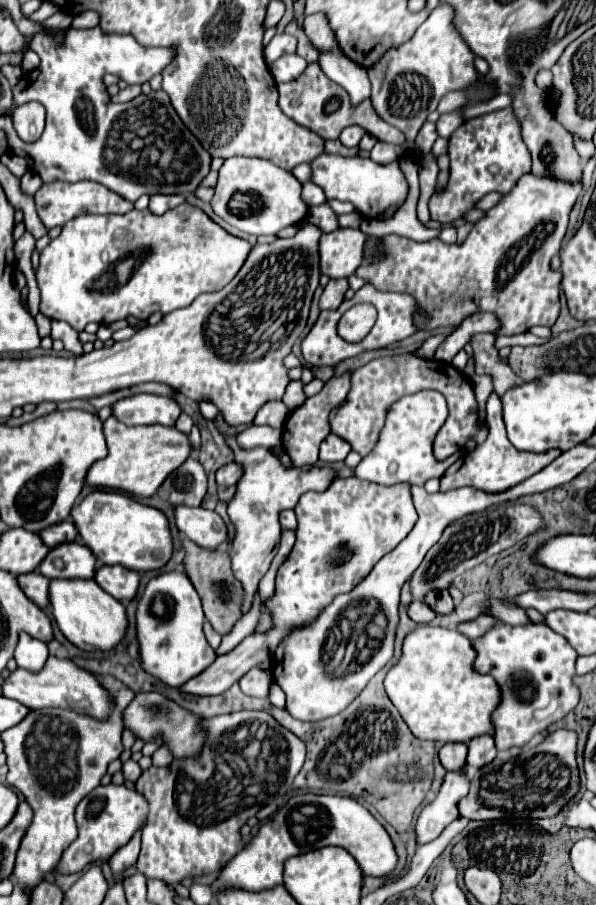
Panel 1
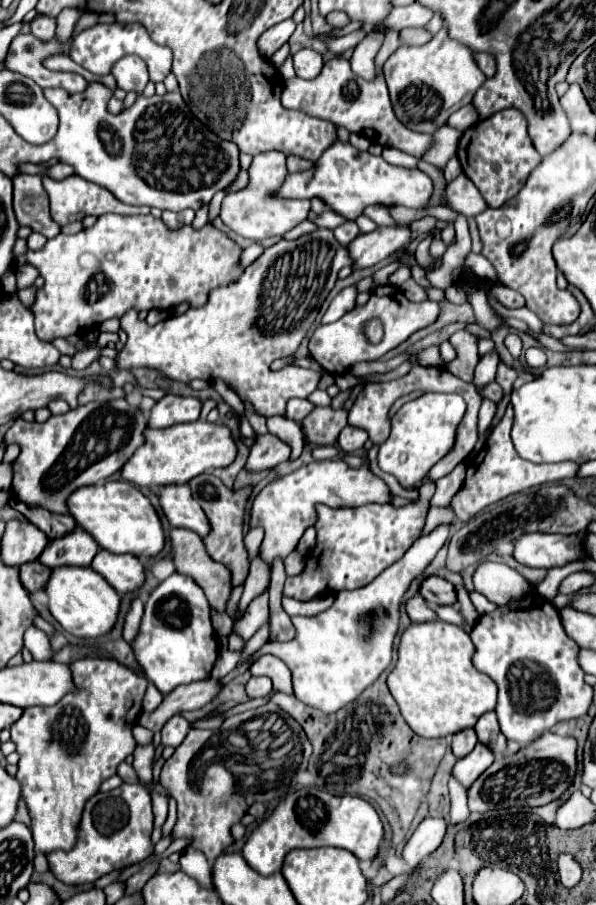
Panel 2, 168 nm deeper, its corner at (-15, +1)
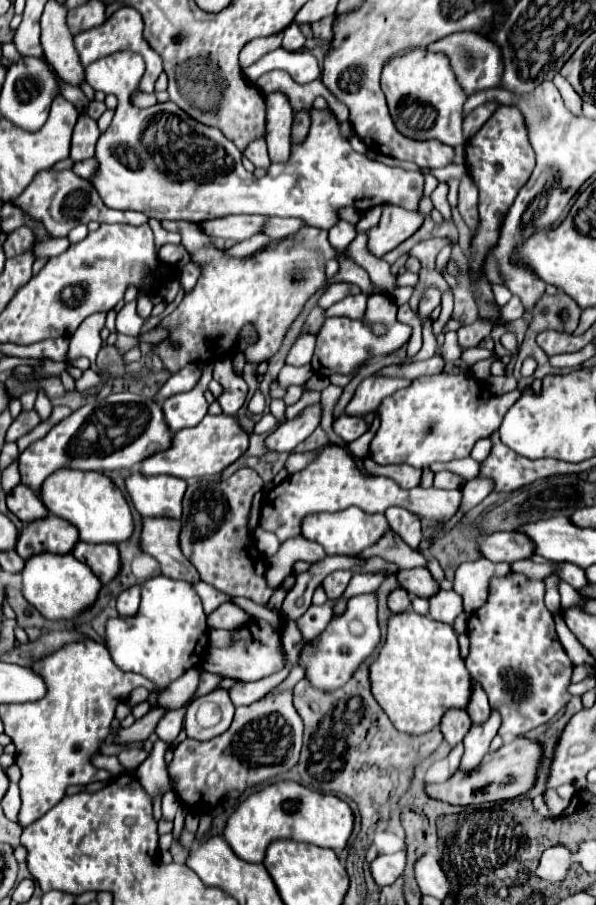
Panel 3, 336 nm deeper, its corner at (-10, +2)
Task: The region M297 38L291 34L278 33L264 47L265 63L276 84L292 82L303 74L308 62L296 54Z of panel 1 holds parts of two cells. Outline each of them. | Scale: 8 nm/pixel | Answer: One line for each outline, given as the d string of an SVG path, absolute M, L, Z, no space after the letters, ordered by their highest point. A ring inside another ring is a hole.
M278 33L271 42L264 47L265 63L271 67L273 62L283 56L283 54L296 53L297 38L291 34Z
M283 54L270 67L270 74L275 79L276 84L292 82L303 74L308 62L299 54Z

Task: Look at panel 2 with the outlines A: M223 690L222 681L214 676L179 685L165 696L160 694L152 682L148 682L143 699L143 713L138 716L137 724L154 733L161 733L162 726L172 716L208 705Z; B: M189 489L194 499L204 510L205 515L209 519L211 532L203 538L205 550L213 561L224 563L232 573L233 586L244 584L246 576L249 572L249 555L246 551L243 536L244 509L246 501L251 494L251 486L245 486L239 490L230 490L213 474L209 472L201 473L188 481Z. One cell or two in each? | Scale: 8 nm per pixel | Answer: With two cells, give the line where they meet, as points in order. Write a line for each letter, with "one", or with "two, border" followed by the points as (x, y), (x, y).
A: two, border (164, 696), (153, 711), (143, 712)
B: one

